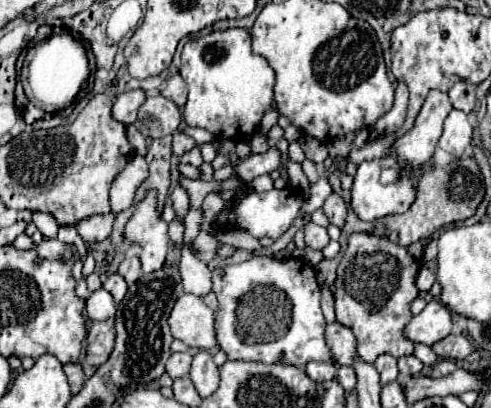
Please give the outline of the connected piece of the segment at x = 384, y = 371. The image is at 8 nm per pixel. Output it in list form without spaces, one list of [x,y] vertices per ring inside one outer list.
[[[380,355],[376,359],[374,367],[380,373],[380,383],[382,385],[388,385],[388,383],[396,381],[396,377],[398,377],[398,365],[396,365],[396,359],[392,355]]]

